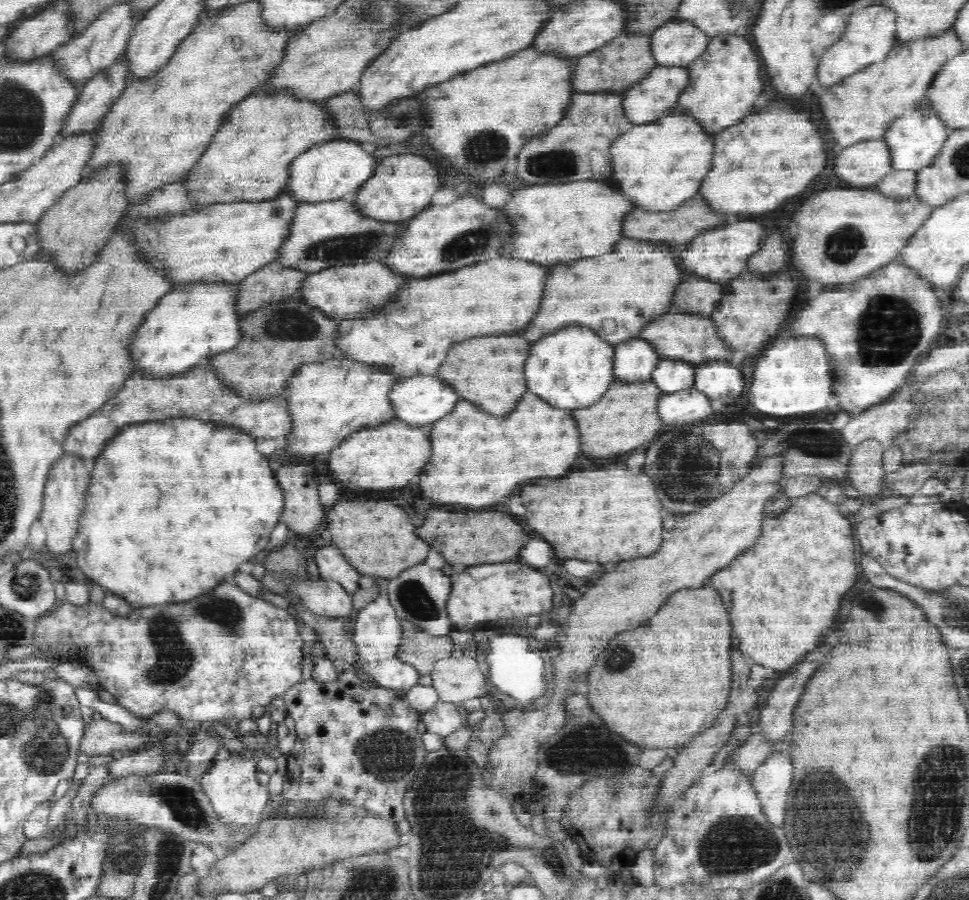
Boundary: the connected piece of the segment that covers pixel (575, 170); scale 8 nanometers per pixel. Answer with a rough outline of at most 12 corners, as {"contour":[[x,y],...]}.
{"contour":[[572,92],[518,154],[526,184],[608,178],[633,125],[616,93]]}

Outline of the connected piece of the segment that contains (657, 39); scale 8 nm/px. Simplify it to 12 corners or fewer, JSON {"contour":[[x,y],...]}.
{"contour":[[670,20],[651,33],[655,65],[686,67],[710,40]]}

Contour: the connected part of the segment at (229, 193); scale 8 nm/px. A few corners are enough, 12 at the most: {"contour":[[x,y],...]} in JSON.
{"contour":[[250,95],[182,182],[198,206],[265,203],[335,140],[314,102]]}

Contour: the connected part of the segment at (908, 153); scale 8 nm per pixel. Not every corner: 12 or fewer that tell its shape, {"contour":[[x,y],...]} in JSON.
{"contour":[[925,103],[884,134],[891,168],[932,164],[949,129]]}

